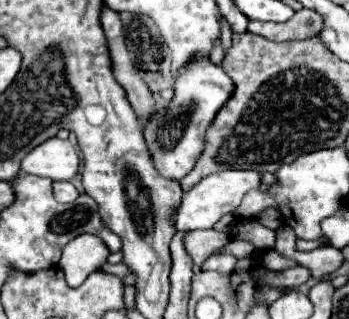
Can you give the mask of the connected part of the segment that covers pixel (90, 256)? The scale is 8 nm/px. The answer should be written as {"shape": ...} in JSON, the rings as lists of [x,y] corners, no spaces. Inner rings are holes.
{"shape":[[[84,234],[68,242],[60,258],[60,268],[66,274],[68,286],[78,288],[92,270],[102,268],[108,254],[110,250],[104,246],[104,242],[92,234]]]}

